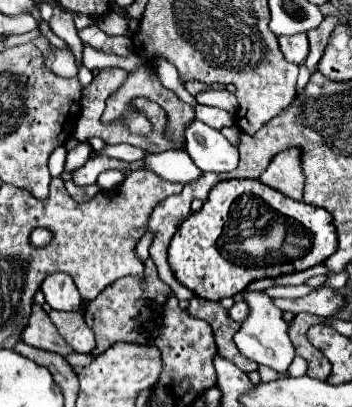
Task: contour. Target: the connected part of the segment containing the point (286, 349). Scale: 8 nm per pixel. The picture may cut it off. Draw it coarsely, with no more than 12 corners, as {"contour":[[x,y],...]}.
{"contour":[[244,291],[250,313],[234,341],[244,357],[286,373],[294,347],[284,311]]}

